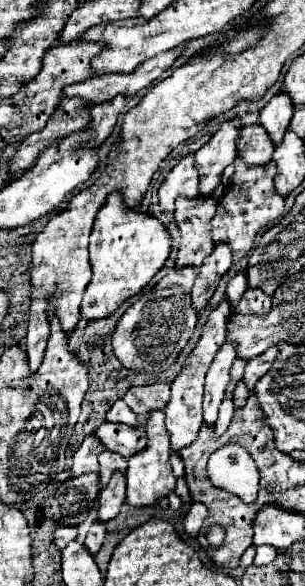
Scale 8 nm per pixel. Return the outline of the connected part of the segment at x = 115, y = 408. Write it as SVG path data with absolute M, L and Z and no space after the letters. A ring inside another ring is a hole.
M117 400L117 402L111 406L111 410L107 412L107 418L105 418L105 420L107 420L107 422L121 422L121 424L127 424L127 426L133 426L133 428L139 426L137 416L129 410L129 406L125 406L123 400Z

